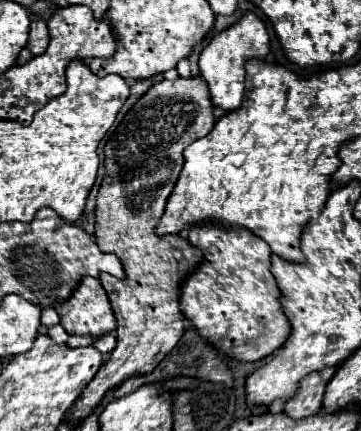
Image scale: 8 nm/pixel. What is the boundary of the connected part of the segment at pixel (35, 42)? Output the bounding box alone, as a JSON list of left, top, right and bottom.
[28,20,50,56]

